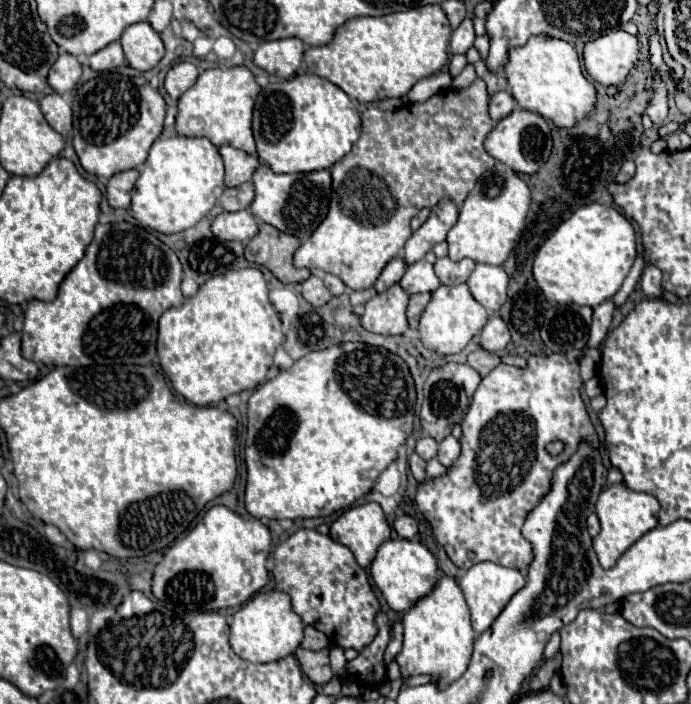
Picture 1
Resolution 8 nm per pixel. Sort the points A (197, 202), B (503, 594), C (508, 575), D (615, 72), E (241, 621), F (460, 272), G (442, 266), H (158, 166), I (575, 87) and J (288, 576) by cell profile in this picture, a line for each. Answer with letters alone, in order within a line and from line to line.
A H
B C
D
E
F G
I
J

